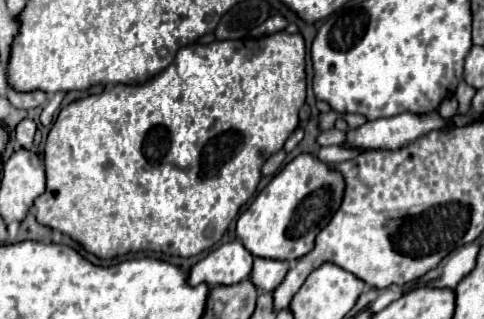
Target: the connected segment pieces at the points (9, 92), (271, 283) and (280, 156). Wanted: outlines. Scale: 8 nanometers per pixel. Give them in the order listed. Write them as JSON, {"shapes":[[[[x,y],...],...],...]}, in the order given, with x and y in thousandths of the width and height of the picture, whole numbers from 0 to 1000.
{"shapes":[[[[12,270],[12,301],[17,301],[17,313],[21,313],[33,339],[45,339],[45,345],[87,332],[87,326],[95,326],[95,313],[99,313],[95,288],[87,288],[87,282],[37,288],[37,282],[29,282],[25,270]]],[[[525,809],[517,878],[533,903],[533,915],[562,915],[587,878],[595,840],[599,840],[599,828],[583,821],[583,815]]],[[[587,470],[570,476],[566,489],[558,489],[558,495],[550,502],[550,514],[541,520],[541,552],[558,552],[558,545],[566,545],[566,539],[579,527],[579,514],[587,508],[587,495],[591,495],[591,476],[587,476]]]]}

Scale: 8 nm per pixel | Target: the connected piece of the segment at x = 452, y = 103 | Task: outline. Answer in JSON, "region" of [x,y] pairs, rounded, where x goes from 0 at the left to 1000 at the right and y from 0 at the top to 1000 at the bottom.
{"region":[[[934,301],[926,307],[926,313],[917,313],[913,326],[909,326],[905,339],[905,351],[909,351],[909,364],[917,373],[932,373],[946,345],[946,317]]]}

